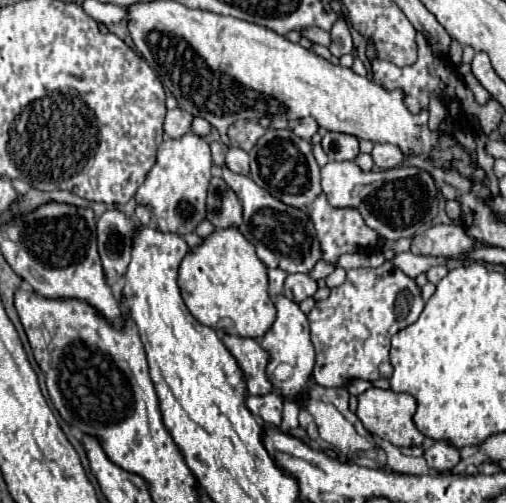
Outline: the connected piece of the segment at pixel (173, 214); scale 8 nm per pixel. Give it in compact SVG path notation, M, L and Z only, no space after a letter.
M193 133L181 139L165 137L157 151L157 163L147 173L145 183L137 189L135 201L149 207L153 223L163 233L193 233L195 227L205 219L205 197L211 181L211 151L209 143Z

